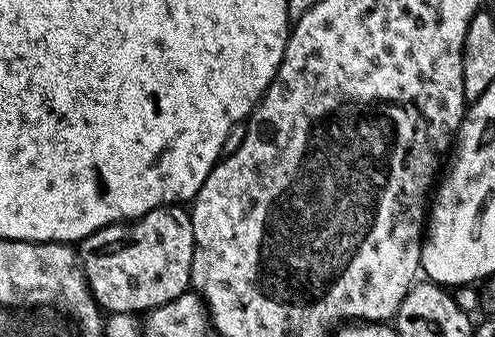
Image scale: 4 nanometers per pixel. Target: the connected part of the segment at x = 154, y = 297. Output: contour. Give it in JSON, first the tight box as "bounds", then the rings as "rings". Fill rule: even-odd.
{"bounds":[76,204,194,315],"rings":[[[181,204],[161,205],[133,221],[104,227],[84,238],[76,252],[90,294],[107,314],[142,315],[191,288],[194,236],[190,214]]]}

